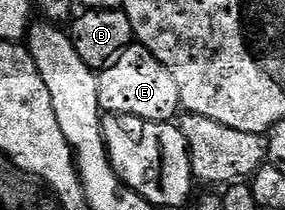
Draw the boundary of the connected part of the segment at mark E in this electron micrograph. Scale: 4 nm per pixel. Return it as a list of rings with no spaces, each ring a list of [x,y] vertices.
[[[140,44],[128,46],[106,70],[97,74],[99,104],[105,114],[126,114],[139,116],[148,122],[173,122],[181,110],[179,88],[175,79],[147,48]]]

